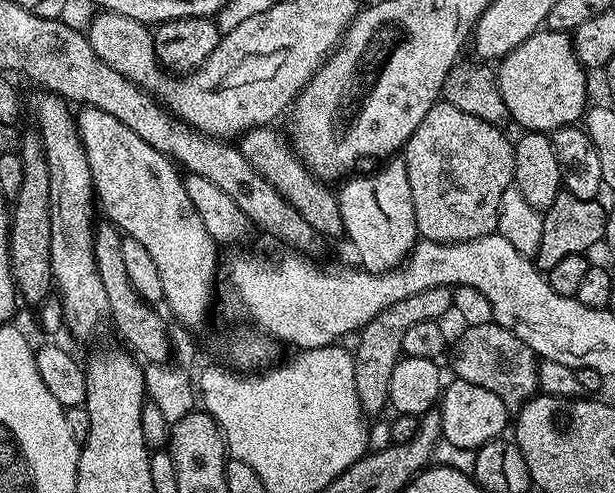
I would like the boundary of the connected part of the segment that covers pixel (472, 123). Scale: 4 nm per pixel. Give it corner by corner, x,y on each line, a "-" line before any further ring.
443,100
433,104
430,112
426,112
426,116
422,116
422,124
418,124
418,128
414,128
410,140
404,145
402,157
406,164
406,176
410,176
410,196
414,196
416,233
423,241
465,242
466,240
481,238
487,234
497,233
498,208
502,204
502,192
506,192
506,188
513,185
512,177
514,176
514,152
512,151
514,142
511,137
508,139
503,134
504,132
501,127
486,124
486,120
478,120
478,116
470,116
470,112
462,112
462,108
454,108
454,104

